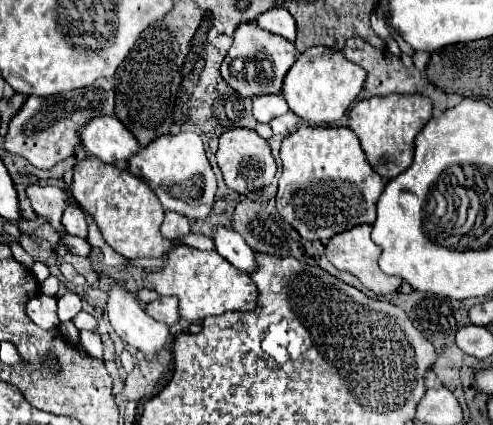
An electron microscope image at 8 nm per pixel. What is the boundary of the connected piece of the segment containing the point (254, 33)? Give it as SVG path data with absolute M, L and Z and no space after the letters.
M241 23L235 31L233 45L221 63L223 79L243 97L257 97L269 93L281 93L283 77L297 59L297 49L285 37L267 33L255 23Z

